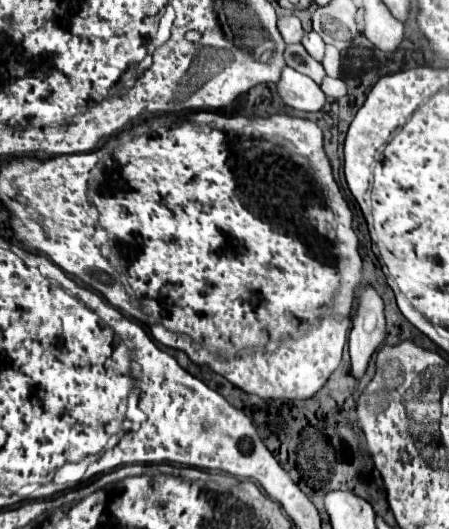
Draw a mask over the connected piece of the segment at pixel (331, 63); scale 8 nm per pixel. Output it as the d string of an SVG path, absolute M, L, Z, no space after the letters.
M326 46L326 56L322 62L324 70L332 78L342 78L342 62L340 62L340 52L334 46Z

